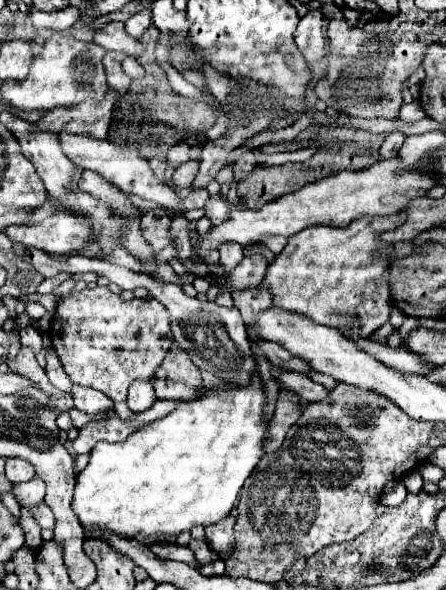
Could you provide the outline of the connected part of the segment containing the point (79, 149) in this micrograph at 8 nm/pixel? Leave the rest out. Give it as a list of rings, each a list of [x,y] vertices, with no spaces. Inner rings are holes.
[[[63,134],[59,136],[59,142],[63,146],[63,152],[65,156],[77,164],[79,168],[83,170],[93,170],[97,174],[101,174],[105,180],[109,180],[111,184],[119,186],[121,190],[125,192],[131,192],[135,196],[141,196],[145,200],[151,200],[151,202],[157,202],[165,208],[177,208],[181,204],[181,198],[175,194],[173,188],[165,186],[163,182],[159,182],[153,172],[151,172],[151,166],[147,160],[143,160],[137,152],[137,146],[135,144],[125,144],[125,146],[119,146],[119,144],[113,144],[109,140],[95,140],[95,138],[87,138],[87,136],[73,136],[73,134]]]

